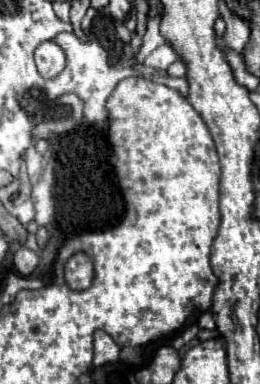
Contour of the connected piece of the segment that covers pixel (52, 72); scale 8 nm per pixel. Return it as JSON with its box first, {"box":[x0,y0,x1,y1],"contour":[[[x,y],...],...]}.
{"box":[35,41,65,79],"contour":[[[45,41],[35,51],[35,65],[41,77],[53,79],[65,69],[65,53],[55,41]]]}

